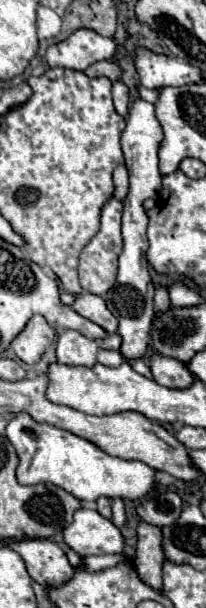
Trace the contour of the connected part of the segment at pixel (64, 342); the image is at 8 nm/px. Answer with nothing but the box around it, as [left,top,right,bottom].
[56,330,98,366]

